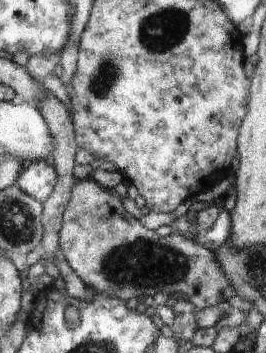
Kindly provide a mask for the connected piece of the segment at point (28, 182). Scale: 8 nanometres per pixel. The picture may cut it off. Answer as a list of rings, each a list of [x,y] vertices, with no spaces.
[[[42,159],[26,164],[18,182],[25,193],[43,203],[55,190],[58,172],[50,161]]]

